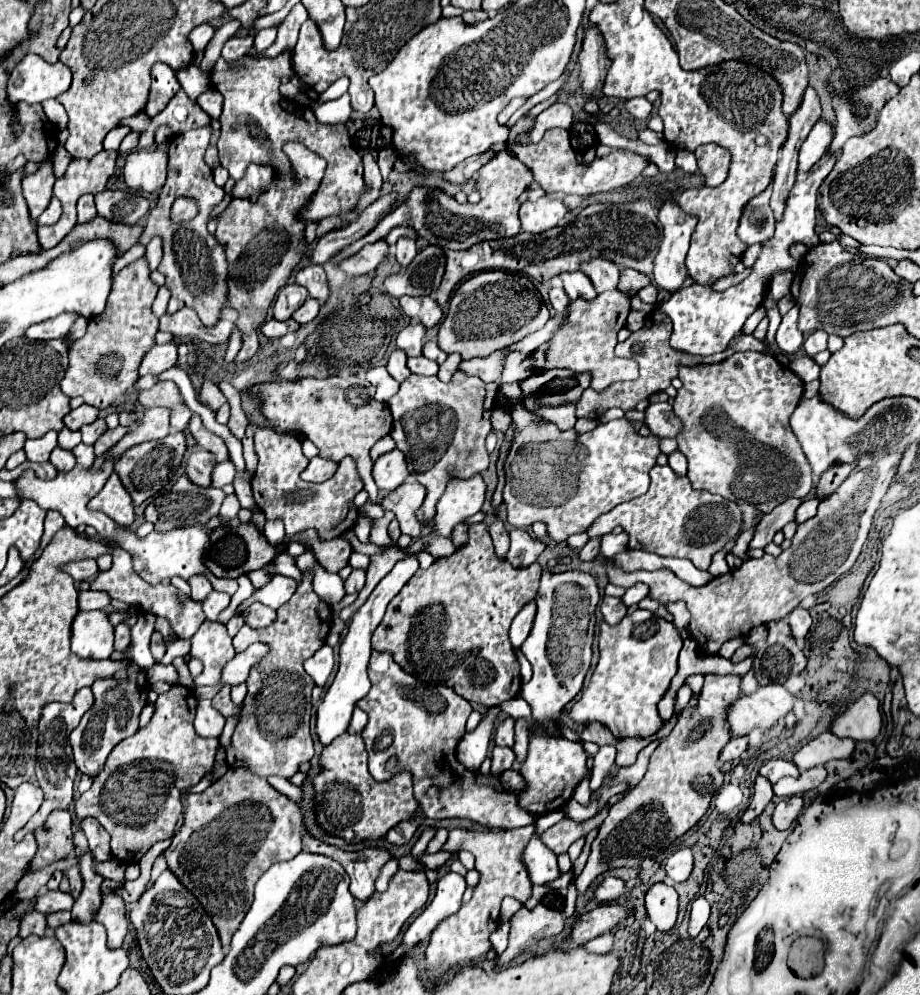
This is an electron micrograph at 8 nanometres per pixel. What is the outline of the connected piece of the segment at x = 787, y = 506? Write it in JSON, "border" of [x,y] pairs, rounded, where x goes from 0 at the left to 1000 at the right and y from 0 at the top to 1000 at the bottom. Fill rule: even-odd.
{"border":[[[855,502],[853,506],[845,508],[838,516],[829,518],[821,528],[821,538],[814,546],[814,552],[823,552],[823,550],[829,552],[834,546],[838,546],[840,538],[849,534],[858,524],[864,522],[864,514],[868,508],[871,508],[868,502]]]}

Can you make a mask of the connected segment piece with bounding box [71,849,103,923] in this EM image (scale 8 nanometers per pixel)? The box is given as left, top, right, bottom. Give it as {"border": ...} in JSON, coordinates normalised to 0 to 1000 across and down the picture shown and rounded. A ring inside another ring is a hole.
{"border":[[[84,853],[84,861],[86,861],[86,869],[88,869],[88,879],[90,879],[90,895],[88,895],[86,904],[82,906],[82,910],[77,914],[77,920],[79,920],[79,926],[95,928],[95,926],[103,924],[105,914],[110,912],[110,906],[112,906],[112,895],[110,895],[112,881],[103,877],[101,861],[97,857],[90,859]]]}

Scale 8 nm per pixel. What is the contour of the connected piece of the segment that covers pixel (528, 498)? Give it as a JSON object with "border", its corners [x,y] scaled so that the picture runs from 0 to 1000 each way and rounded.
{"border":[[[564,383],[546,386],[542,392],[553,401],[560,425],[547,491],[551,522],[558,530],[573,532],[582,524],[590,524],[599,542],[614,544],[618,538],[638,534],[658,514],[705,491],[705,471],[718,457],[716,439],[695,437],[679,419],[653,425],[634,437],[625,431],[608,433],[599,423],[571,413]]]}

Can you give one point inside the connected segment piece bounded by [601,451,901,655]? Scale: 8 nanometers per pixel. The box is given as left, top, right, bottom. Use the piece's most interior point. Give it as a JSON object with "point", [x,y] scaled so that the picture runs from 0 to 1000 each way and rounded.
{"point":[827,593]}

